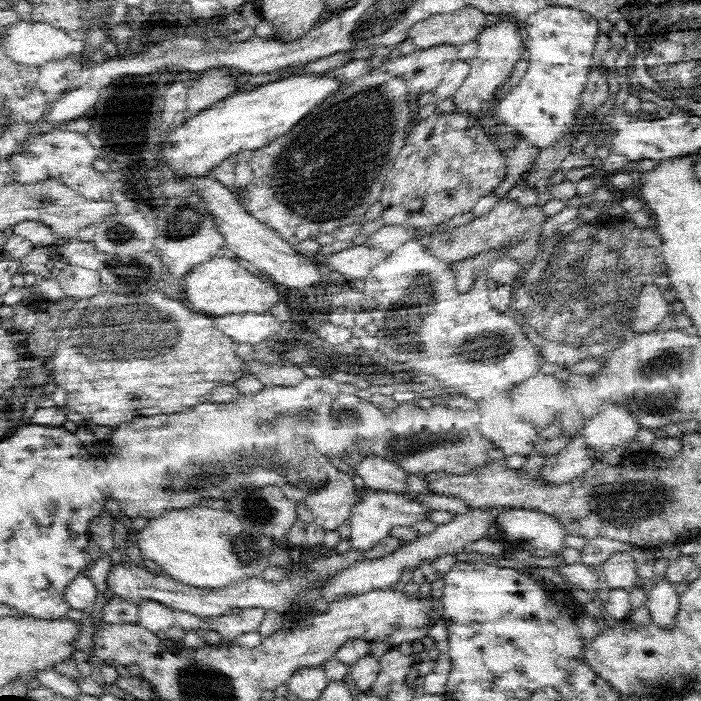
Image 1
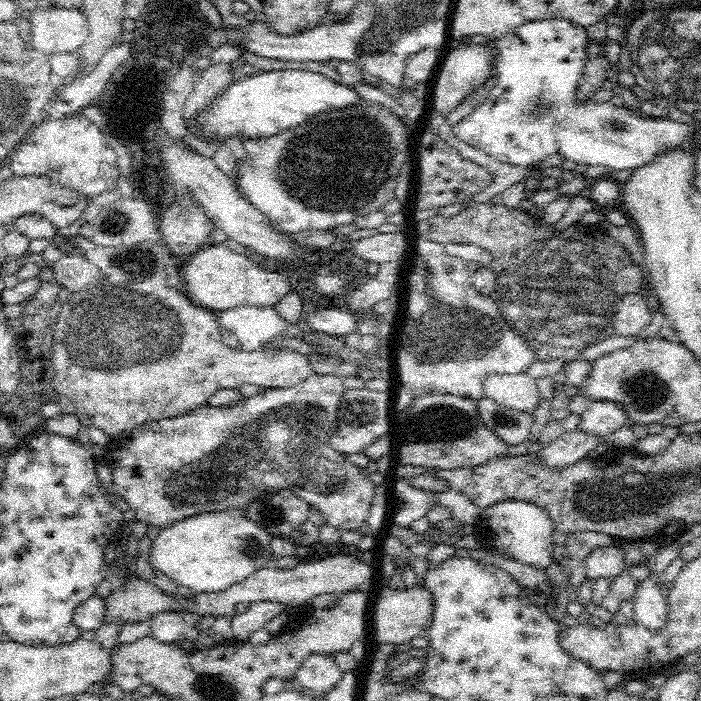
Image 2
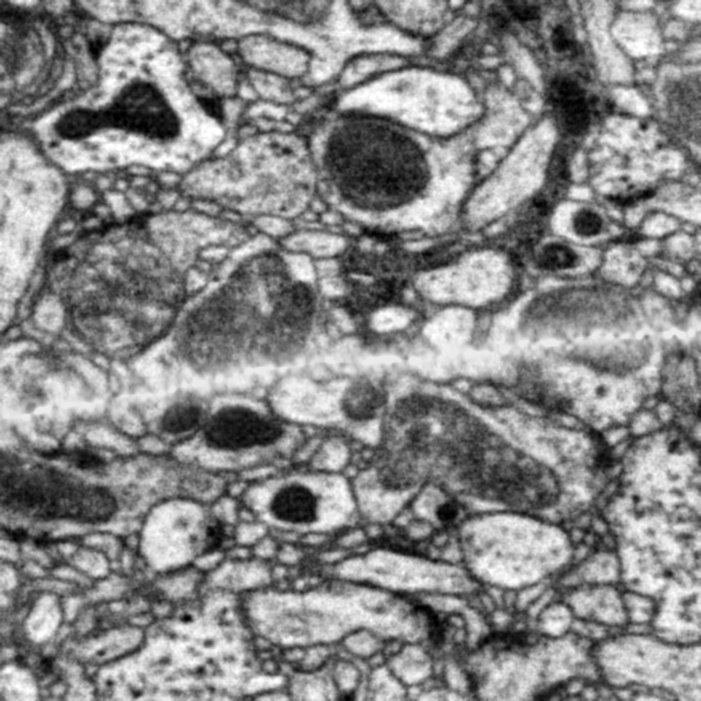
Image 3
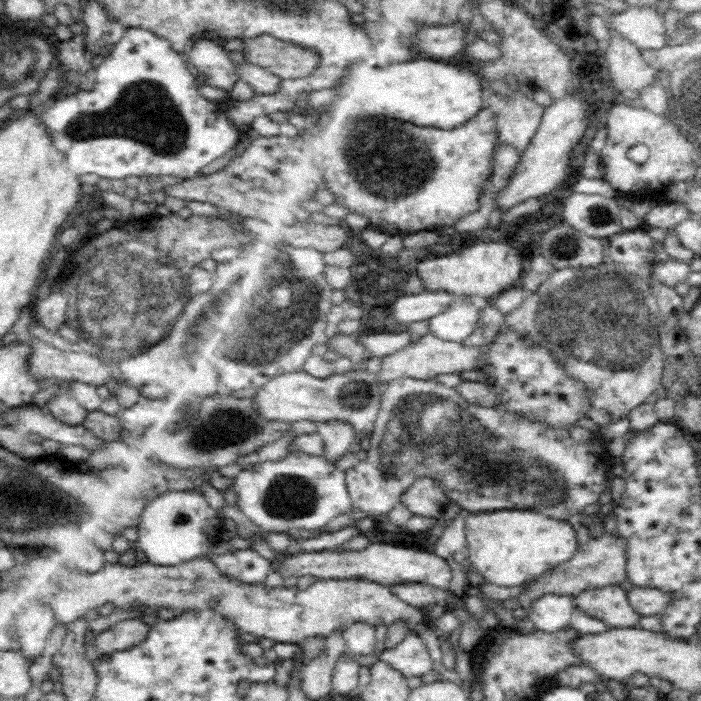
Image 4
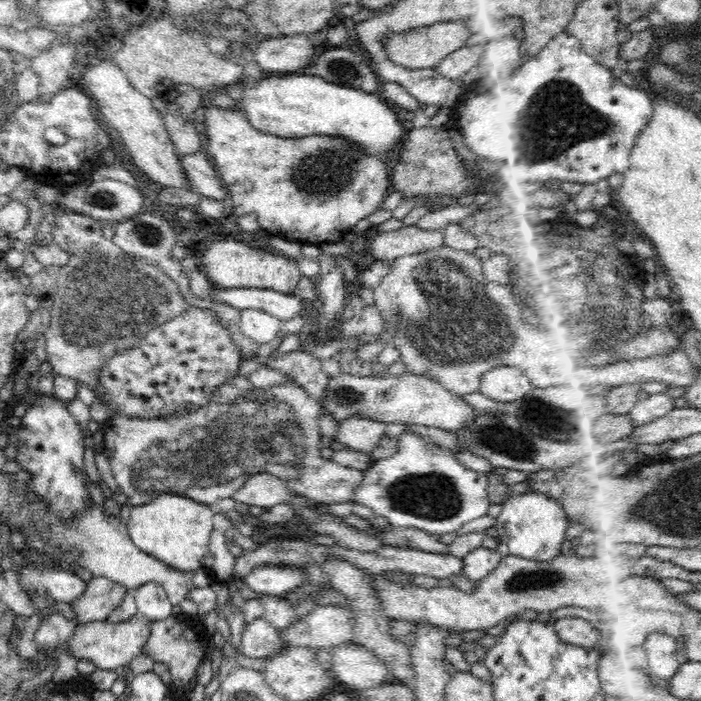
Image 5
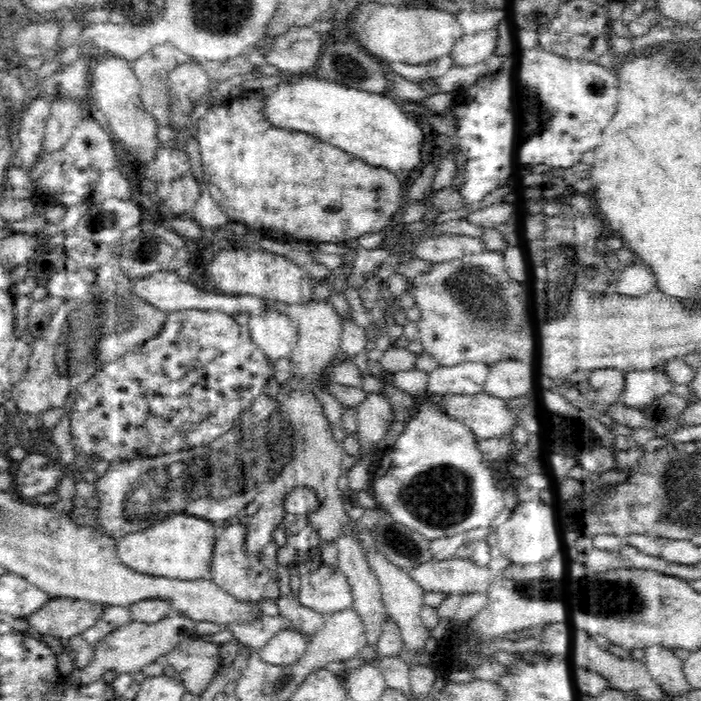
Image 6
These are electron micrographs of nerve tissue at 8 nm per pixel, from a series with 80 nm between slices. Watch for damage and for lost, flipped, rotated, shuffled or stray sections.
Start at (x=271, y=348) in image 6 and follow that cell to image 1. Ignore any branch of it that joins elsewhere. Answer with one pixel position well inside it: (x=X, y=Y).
(x=249, y=329)

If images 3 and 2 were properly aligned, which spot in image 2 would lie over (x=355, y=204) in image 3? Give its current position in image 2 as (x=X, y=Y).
(x=356, y=207)

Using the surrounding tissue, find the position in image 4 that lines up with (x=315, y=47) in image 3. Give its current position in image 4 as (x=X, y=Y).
(x=319, y=52)

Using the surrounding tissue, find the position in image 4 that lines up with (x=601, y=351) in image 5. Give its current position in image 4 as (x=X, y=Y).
(x=106, y=343)

